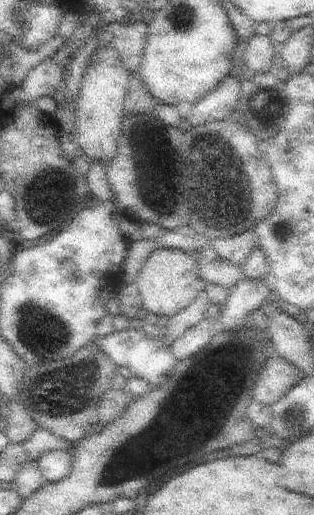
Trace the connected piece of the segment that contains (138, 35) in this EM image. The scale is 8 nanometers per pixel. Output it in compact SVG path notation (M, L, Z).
M143 21L137 23L111 23L107 29L113 37L111 47L117 51L119 59L127 67L129 73L135 73L143 59L143 49L147 43L147 25Z

